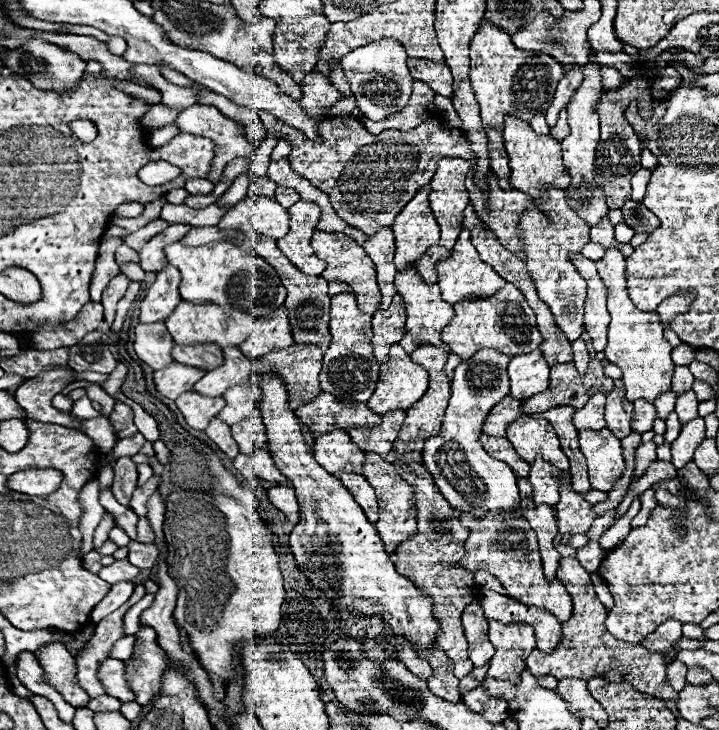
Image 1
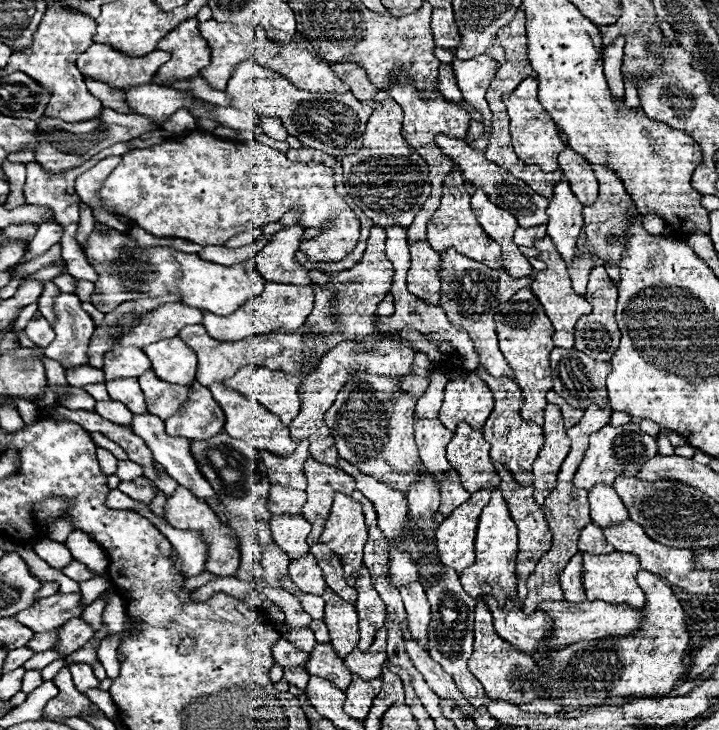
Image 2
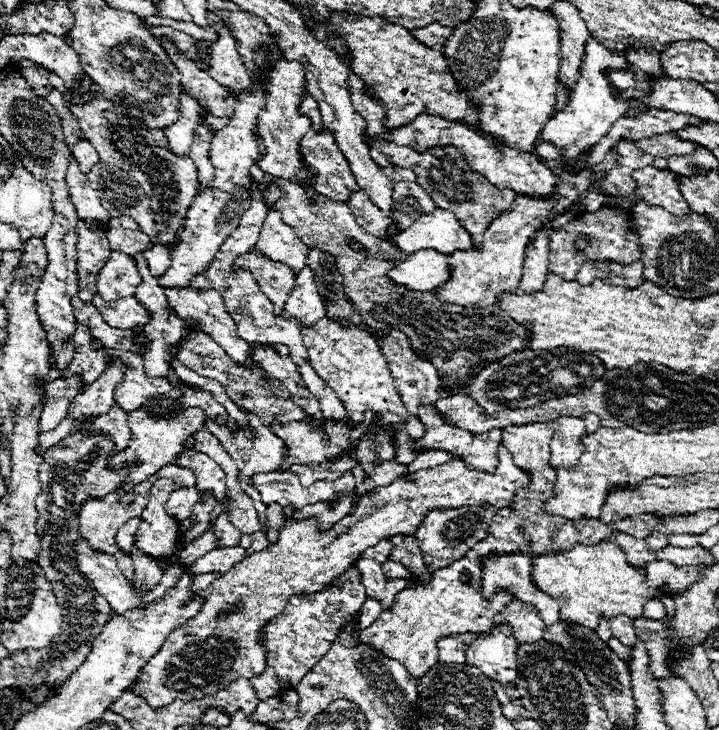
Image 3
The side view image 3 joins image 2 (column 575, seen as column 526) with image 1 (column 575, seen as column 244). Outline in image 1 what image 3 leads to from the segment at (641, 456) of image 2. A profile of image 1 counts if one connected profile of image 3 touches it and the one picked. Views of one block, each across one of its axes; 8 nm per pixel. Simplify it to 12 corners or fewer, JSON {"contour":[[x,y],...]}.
{"contour":[[572,556],[560,650],[532,650],[534,676],[604,678],[678,700],[664,654],[616,640],[590,574]]}

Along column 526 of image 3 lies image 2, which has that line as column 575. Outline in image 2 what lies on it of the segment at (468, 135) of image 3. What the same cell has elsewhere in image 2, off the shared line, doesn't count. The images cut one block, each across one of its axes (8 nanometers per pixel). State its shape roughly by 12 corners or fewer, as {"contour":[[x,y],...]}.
{"contour":[[574,150],[560,152],[560,170],[576,198],[592,206],[598,182],[590,164]]}

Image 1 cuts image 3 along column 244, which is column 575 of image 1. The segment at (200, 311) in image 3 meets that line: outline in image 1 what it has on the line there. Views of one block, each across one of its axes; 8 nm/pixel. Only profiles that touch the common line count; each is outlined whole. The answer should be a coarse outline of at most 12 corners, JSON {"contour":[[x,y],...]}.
{"contour":[[582,340],[572,342],[574,366],[586,374],[590,356]]}

